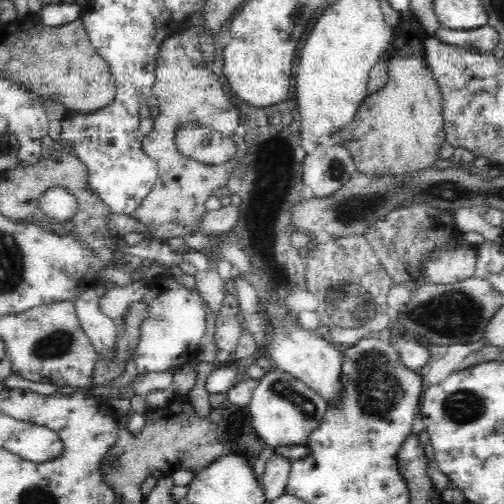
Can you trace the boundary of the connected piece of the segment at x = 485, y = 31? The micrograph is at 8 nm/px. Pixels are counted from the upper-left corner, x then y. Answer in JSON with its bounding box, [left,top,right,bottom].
[435,24,500,54]

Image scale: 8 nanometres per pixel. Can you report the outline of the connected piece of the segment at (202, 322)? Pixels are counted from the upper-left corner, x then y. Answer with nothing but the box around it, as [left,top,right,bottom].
[133,270,206,373]

